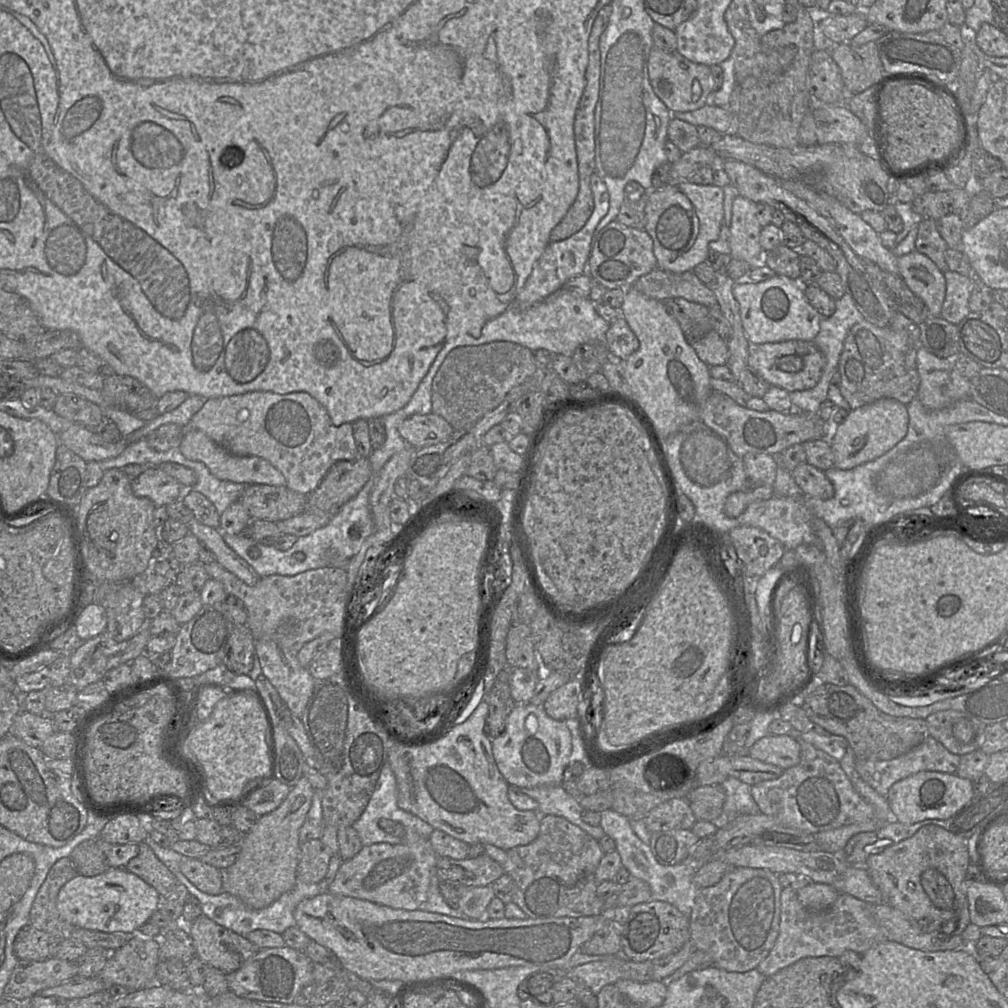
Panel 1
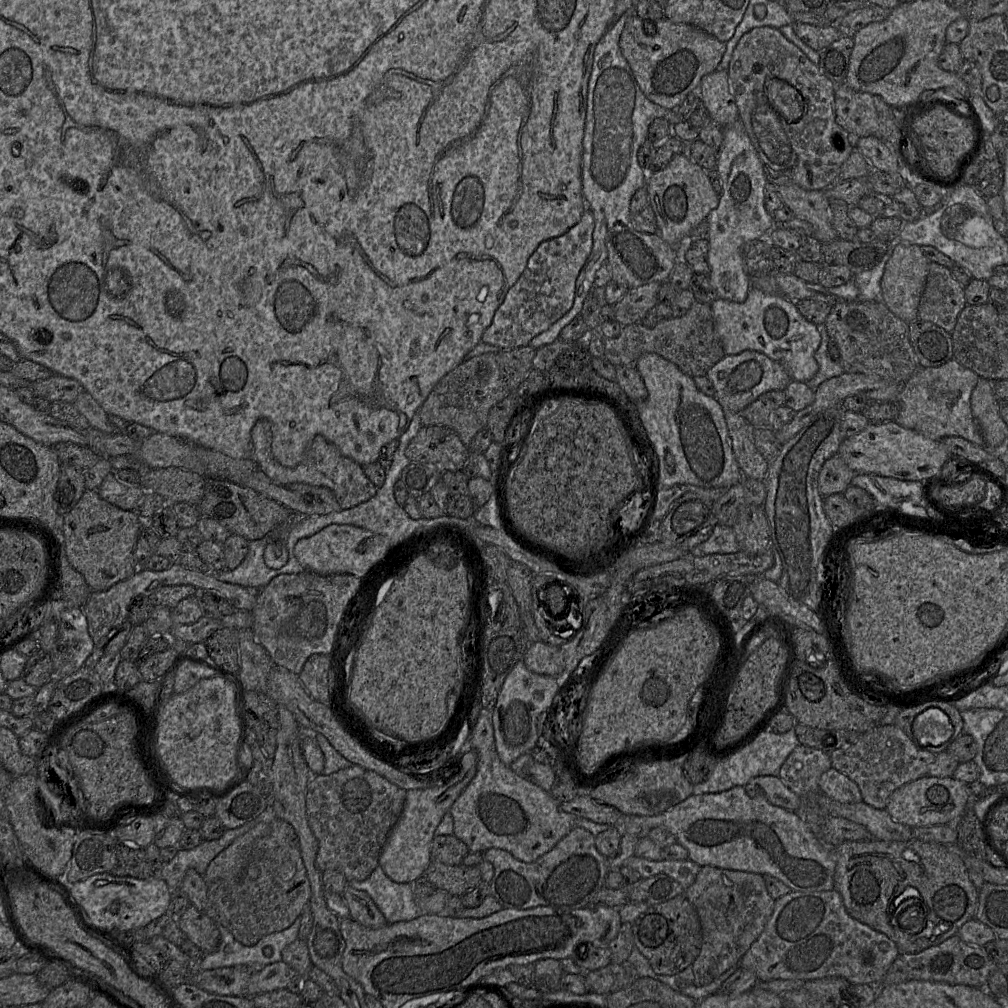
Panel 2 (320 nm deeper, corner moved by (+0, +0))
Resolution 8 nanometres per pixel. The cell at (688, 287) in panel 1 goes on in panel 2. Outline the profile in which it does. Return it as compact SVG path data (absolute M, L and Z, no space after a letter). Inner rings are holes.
M651 282L628 289L613 305L616 321L622 326L641 322L648 311L658 303L658 291L662 282Z

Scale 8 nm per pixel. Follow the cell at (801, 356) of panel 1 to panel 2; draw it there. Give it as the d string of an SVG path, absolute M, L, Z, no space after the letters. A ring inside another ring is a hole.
M744 350L739 354L725 355L708 370L706 376L712 382L715 389L714 398L723 410L735 413L741 413L759 396L768 391L784 391L792 381L786 369L779 362L755 350Z

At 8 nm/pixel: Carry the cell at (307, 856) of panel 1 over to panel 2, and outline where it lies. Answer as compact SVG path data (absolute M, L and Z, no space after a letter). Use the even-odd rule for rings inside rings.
M274 819L270 833L253 843L250 860L237 880L218 880L207 884L205 913L216 924L227 928L245 946L253 946L262 937L290 927L311 897L311 886L301 857L298 836L292 825L282 819Z

